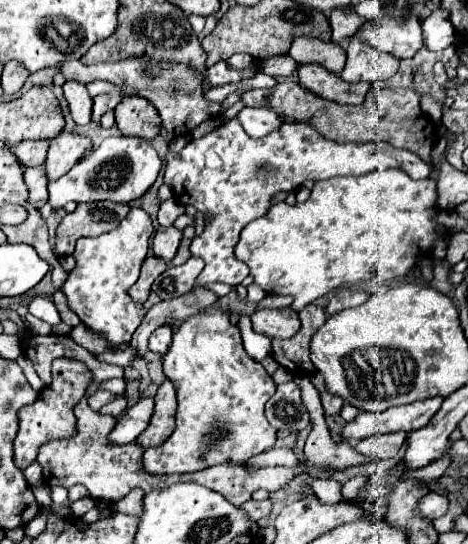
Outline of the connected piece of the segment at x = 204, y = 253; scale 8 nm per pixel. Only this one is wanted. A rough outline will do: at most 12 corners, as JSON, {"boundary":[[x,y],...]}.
{"boundary":[[234,118],[168,148],[164,184],[212,214],[196,284],[238,286],[242,228],[304,180],[430,164],[302,122],[254,140]]}

